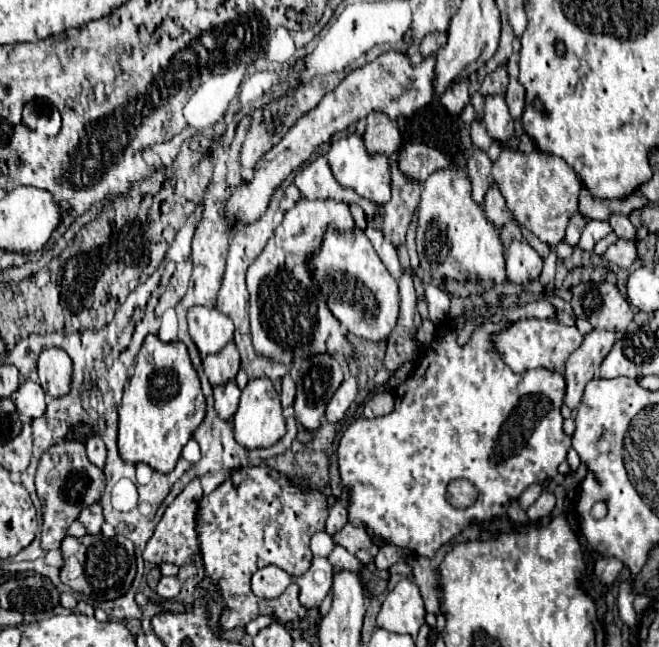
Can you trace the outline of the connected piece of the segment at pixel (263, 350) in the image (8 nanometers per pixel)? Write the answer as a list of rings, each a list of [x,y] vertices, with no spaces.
[[[300,198],[294,208],[286,210],[282,224],[274,232],[274,252],[266,250],[256,258],[246,274],[250,292],[250,334],[258,354],[270,354],[278,362],[290,364],[294,356],[330,352],[340,358],[352,354],[338,320],[330,314],[324,298],[318,294],[306,270],[306,258],[320,246],[326,226],[352,230],[354,220],[350,206],[336,200],[306,200]]]

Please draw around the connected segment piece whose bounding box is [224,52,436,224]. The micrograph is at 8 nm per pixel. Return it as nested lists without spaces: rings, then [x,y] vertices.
[[[386,52],[378,56],[374,62],[366,64],[364,68],[352,70],[336,90],[326,94],[326,98],[322,98],[322,102],[314,110],[304,114],[288,130],[288,134],[282,138],[278,146],[274,146],[258,160],[254,168],[254,178],[242,184],[224,202],[224,216],[228,218],[228,222],[250,224],[260,220],[268,208],[270,196],[284,182],[284,178],[296,168],[300,168],[322,142],[328,142],[332,138],[332,134],[346,130],[352,122],[358,122],[360,118],[366,118],[370,110],[382,110],[392,120],[398,120],[400,116],[410,116],[422,106],[430,104],[434,98],[434,80],[436,80],[434,68],[436,68],[436,56],[430,56],[422,64],[414,66],[402,52]]]

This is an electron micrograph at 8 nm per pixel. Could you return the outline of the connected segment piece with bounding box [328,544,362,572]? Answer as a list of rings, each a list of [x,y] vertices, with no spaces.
[[[334,546],[334,550],[330,552],[330,556],[328,556],[328,560],[330,560],[330,564],[336,568],[336,570],[354,570],[354,572],[358,572],[360,568],[362,568],[362,562],[354,556],[354,554],[350,554],[350,552],[346,552],[342,546]]]

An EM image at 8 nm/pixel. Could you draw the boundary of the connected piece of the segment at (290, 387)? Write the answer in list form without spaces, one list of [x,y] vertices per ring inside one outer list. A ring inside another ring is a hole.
[[[286,374],[282,378],[282,392],[280,392],[280,396],[282,396],[282,406],[288,410],[292,406],[292,402],[294,402],[294,380],[292,380],[290,374]]]

